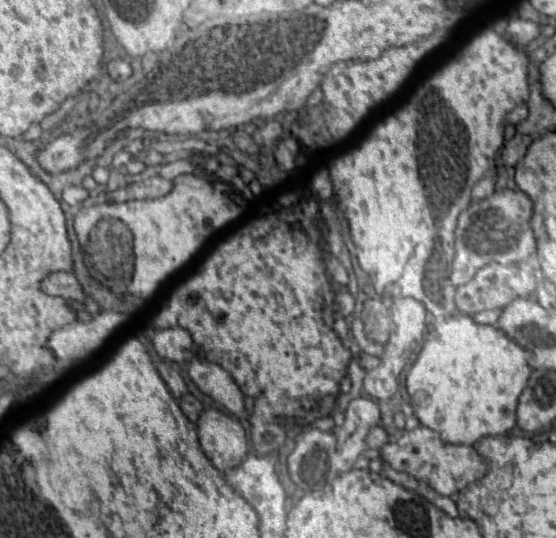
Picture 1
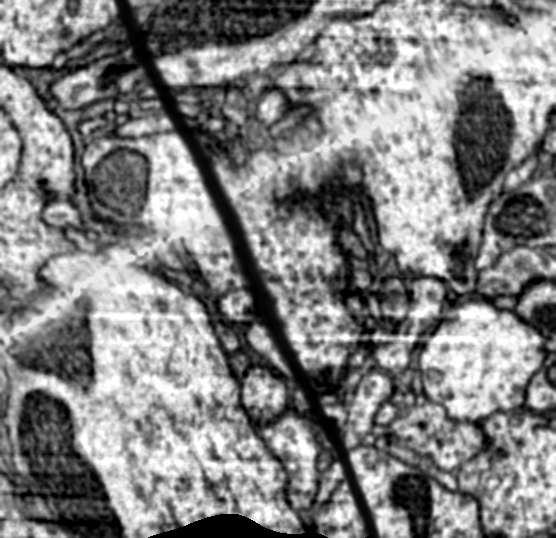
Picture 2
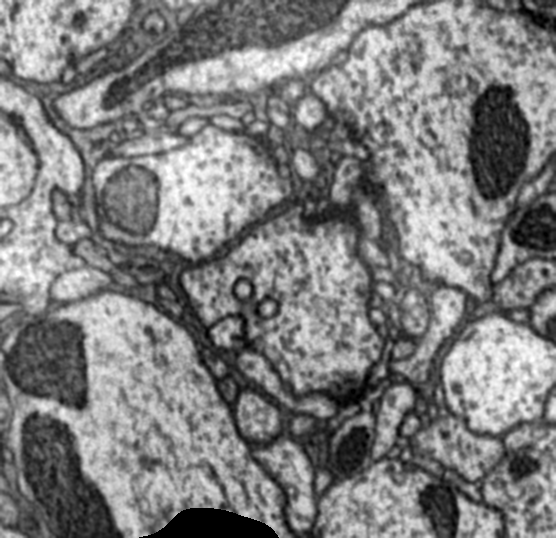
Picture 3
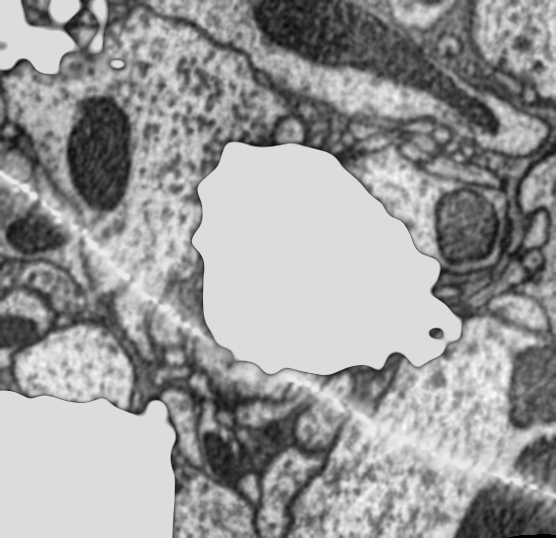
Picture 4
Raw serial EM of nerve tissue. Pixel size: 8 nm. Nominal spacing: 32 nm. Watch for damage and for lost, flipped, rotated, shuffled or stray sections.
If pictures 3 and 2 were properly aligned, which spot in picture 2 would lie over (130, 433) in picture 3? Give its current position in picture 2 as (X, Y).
(131, 407)

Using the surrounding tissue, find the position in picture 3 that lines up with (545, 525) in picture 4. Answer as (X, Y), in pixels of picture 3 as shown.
(26, 510)

